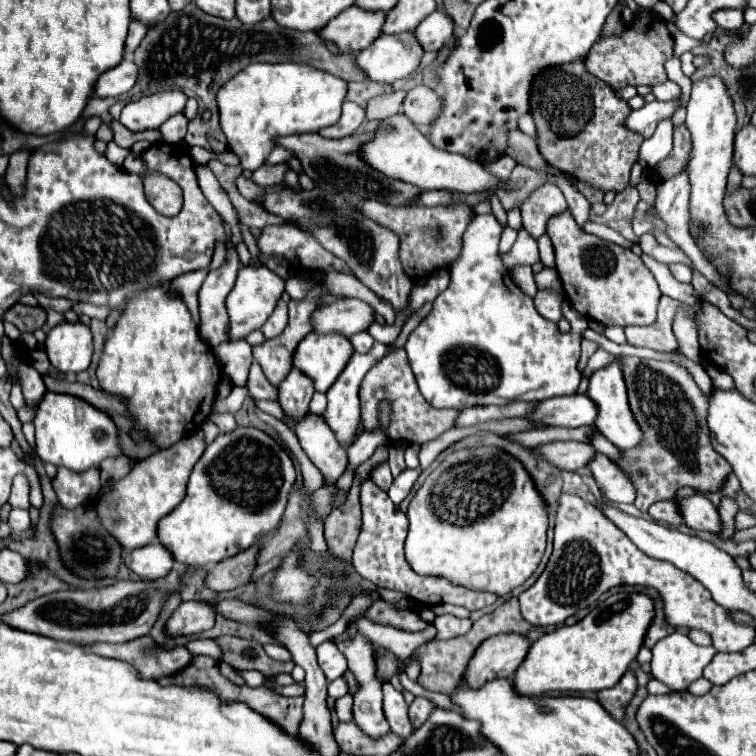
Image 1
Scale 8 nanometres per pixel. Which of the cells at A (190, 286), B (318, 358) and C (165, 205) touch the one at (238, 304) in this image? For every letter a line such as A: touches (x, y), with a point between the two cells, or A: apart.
A: apart
B: apart
C: apart

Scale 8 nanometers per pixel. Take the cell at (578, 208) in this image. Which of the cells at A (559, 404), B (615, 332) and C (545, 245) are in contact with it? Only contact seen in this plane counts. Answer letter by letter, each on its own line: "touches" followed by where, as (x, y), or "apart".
A: apart
B: apart
C: apart

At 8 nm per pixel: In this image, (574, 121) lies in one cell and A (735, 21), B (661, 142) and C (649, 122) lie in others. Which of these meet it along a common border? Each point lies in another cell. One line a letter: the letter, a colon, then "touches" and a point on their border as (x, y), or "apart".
A: apart
B: touches (639, 150)
C: touches (633, 129)

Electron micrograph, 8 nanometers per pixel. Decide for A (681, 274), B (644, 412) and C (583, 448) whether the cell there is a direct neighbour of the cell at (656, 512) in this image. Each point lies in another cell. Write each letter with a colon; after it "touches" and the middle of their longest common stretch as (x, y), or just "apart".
A: apart
B: touches (659, 501)
C: apart

